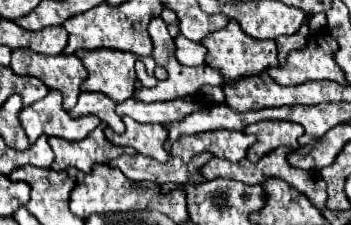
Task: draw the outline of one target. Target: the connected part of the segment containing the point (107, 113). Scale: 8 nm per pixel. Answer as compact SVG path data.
M80 93L80 99L76 103L76 107L70 111L72 117L82 117L82 115L98 115L112 131L122 133L124 131L124 123L122 119L116 115L116 103L102 93Z

